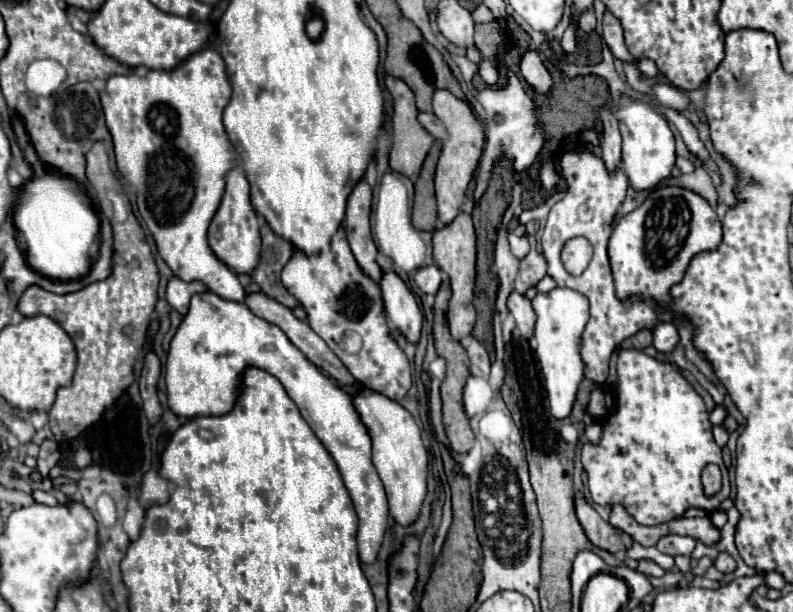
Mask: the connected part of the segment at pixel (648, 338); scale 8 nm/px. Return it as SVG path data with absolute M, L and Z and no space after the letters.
M640 330L638 334L634 334L632 338L626 338L620 348L636 348L636 350L644 350L652 344L652 332L650 330Z

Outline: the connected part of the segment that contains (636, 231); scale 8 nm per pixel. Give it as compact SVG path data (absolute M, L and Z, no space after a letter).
M672 186L652 190L640 208L626 214L614 226L610 236L608 256L618 300L628 302L630 296L642 298L672 312L674 298L670 288L684 278L696 254L718 250L720 242L722 224L704 198L690 190Z

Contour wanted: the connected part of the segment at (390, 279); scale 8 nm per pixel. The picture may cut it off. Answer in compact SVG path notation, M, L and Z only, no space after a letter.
M382 266L382 278L380 278L380 288L382 288L382 298L386 306L386 314L392 324L410 340L418 342L420 338L420 328L422 328L422 312L404 284L404 280L392 270Z

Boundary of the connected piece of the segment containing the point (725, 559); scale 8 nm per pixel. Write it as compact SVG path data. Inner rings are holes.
M720 552L718 558L716 558L716 562L714 562L714 566L716 566L720 572L728 574L728 572L734 572L736 562L734 562L734 558L732 558L728 552Z

